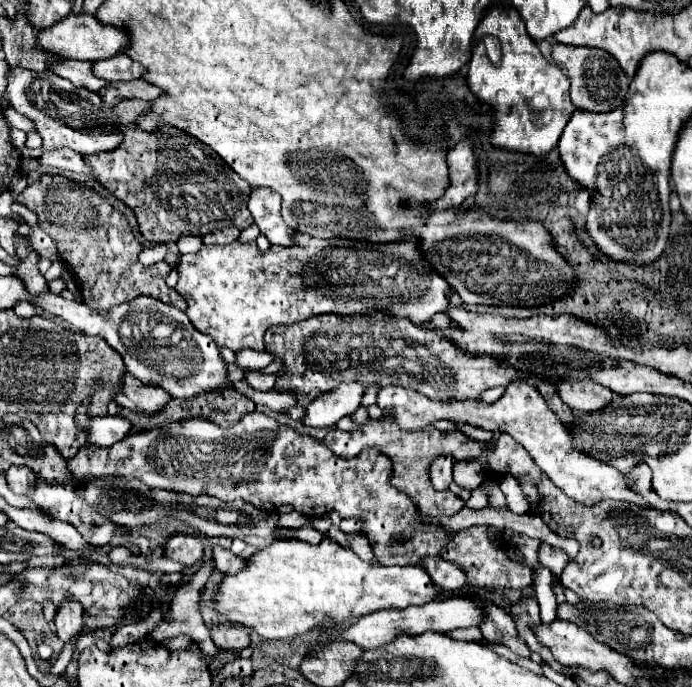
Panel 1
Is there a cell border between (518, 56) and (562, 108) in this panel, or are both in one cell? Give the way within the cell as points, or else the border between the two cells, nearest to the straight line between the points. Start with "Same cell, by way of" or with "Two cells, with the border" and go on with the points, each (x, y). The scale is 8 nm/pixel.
Same cell, by way of (534, 63), (551, 77)

